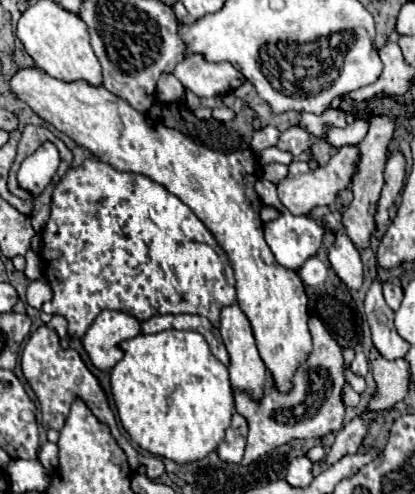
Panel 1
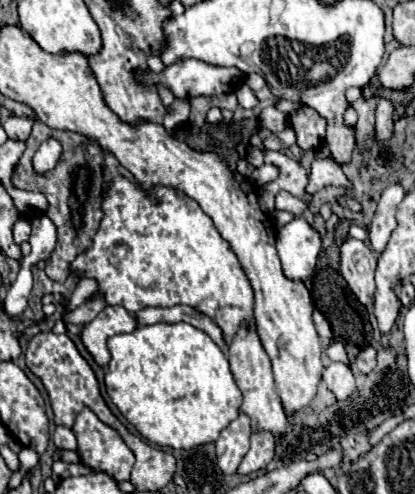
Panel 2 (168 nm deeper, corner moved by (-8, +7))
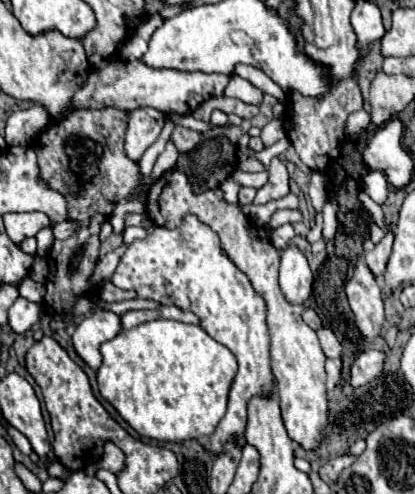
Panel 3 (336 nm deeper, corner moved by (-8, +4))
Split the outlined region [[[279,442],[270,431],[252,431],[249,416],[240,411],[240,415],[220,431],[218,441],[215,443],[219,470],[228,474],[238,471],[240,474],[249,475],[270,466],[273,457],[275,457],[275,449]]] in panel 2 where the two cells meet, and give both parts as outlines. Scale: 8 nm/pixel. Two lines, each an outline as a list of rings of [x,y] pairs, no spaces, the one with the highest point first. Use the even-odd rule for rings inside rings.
[[[242,411],[234,421],[220,431],[215,443],[215,452],[221,472],[237,472],[238,466],[250,449],[252,434],[251,420]]]
[[[253,431],[250,449],[246,456],[244,456],[244,459],[242,459],[240,466],[238,466],[238,473],[249,475],[270,466],[273,457],[275,457],[275,449],[279,442],[270,431]]]

